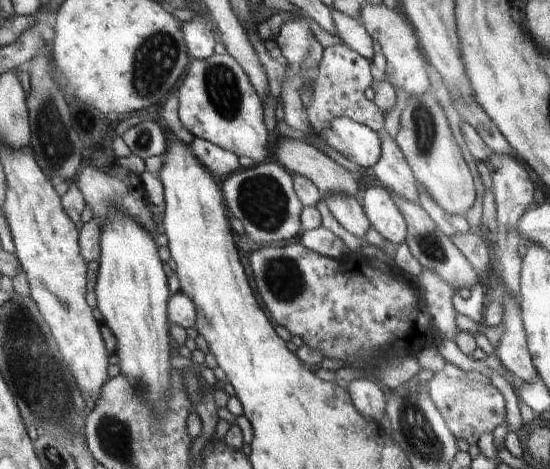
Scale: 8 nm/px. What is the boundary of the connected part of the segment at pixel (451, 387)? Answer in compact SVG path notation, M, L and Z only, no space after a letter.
M447 362L443 370L439 370L427 380L425 390L457 440L466 440L467 444L477 442L481 434L493 432L497 426L505 424L506 410L503 394L491 384L488 377L477 371L465 371Z

